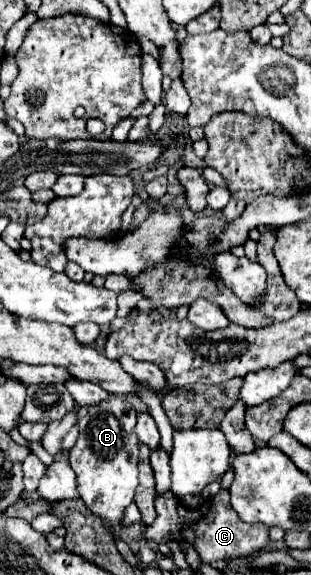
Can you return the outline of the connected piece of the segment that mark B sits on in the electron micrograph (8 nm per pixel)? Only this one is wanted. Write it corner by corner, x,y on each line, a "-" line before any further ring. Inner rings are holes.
110,396
98,406
80,406
78,408
78,426
80,436
76,446
70,450
70,466
76,472
76,490
80,500
86,504
88,512
102,518
106,524
120,524
124,518
124,510
130,502
134,502
134,490
138,486
138,438
134,434
136,410
130,402
120,396

